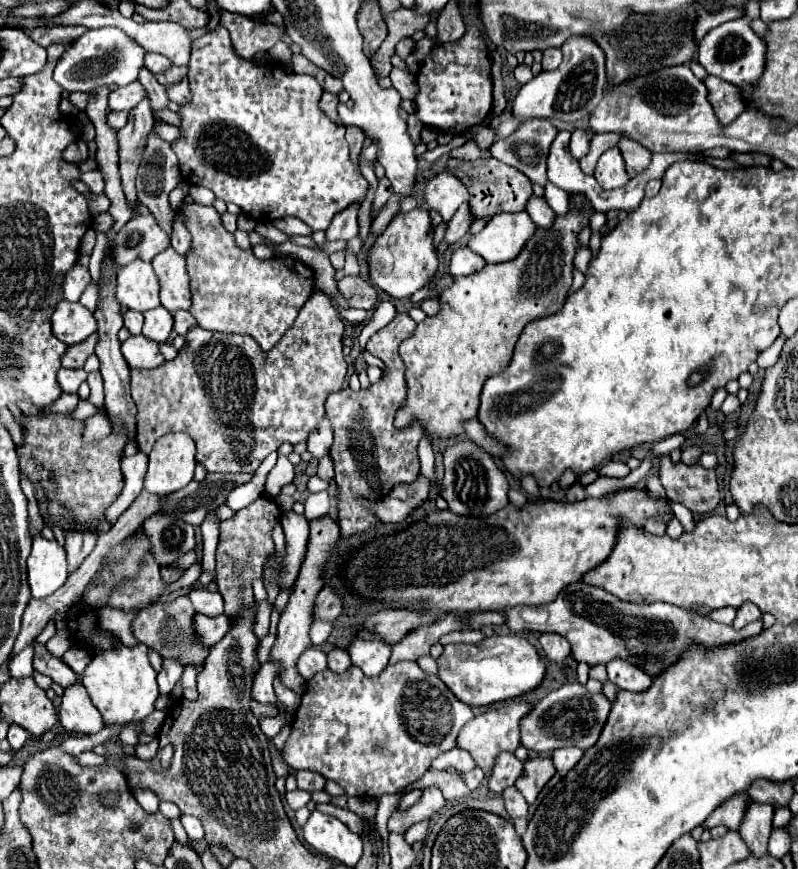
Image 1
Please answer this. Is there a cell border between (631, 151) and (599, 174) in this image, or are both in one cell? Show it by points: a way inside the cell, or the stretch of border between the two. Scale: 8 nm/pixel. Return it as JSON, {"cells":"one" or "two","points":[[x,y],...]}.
{"cells":"two","points":[[618,145],[620,147],[620,150],[622,151],[622,158],[624,159],[626,172],[628,173],[629,179]]}

